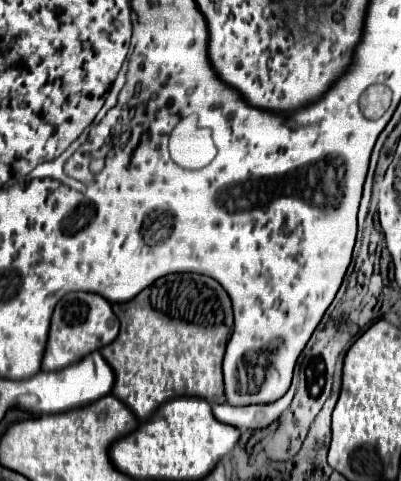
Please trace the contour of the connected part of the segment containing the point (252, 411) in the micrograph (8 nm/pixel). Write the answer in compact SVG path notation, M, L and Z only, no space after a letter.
M290 388L280 400L272 402L272 404L260 404L260 406L230 406L230 404L218 404L214 406L214 416L230 426L236 426L240 430L258 430L258 428L266 428L270 426L274 420L280 418L280 414L290 406L294 398L294 388Z

